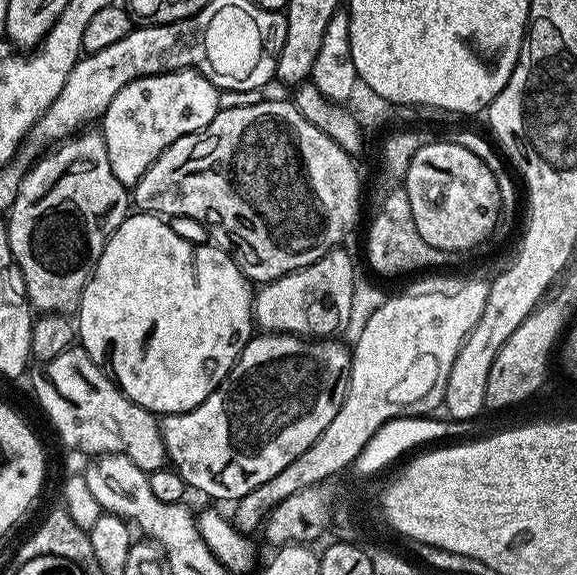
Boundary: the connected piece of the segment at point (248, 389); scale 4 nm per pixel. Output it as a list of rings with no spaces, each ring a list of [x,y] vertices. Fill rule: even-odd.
[[[258,333],[249,339],[240,353],[240,357],[234,363],[234,367],[226,374],[226,380],[215,389],[209,397],[196,409],[176,413],[175,415],[163,415],[160,419],[162,428],[162,440],[166,446],[167,460],[172,464],[175,471],[180,473],[180,477],[185,481],[187,488],[199,491],[202,495],[207,495],[210,499],[231,499],[237,501],[244,498],[252,489],[264,485],[264,481],[272,481],[276,473],[288,469],[300,453],[308,450],[315,441],[328,429],[328,424],[336,413],[340,413],[340,405],[346,396],[346,390],[350,384],[350,356],[351,348],[342,343],[337,343],[337,338],[327,337],[324,339],[304,339],[300,335],[279,335],[277,333]]]

